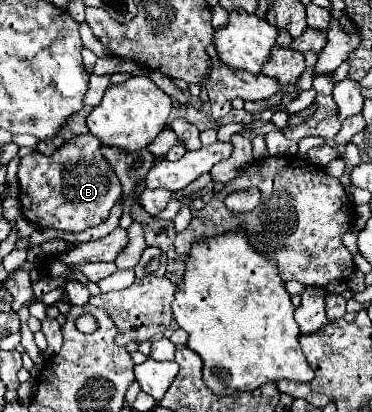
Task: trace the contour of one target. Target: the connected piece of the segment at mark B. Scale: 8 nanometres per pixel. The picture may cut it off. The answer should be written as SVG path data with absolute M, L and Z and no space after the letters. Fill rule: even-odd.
M91 133L77 135L77 139L71 139L53 155L33 151L21 159L17 177L23 215L31 223L49 229L85 231L95 227L109 217L111 207L123 197L121 181L101 155L101 141Z

